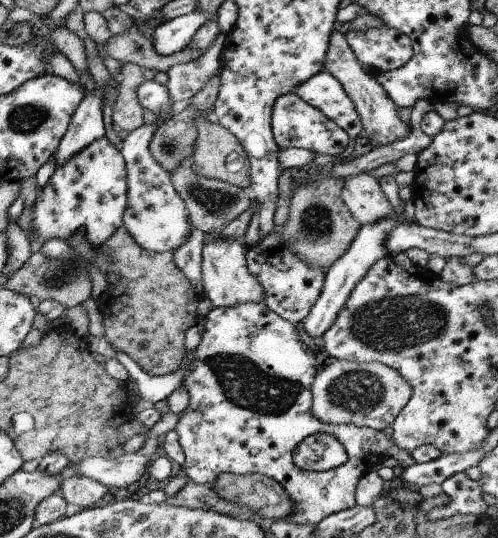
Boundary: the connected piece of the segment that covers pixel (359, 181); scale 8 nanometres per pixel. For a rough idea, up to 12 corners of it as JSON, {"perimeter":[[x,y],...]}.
{"perimeter":[[369,173],[344,178],[340,195],[360,226],[397,220]]}

